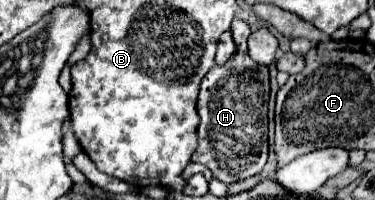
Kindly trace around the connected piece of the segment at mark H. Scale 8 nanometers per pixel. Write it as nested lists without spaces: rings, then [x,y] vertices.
[[[235,18],[233,20],[233,24],[231,24],[231,32],[233,32],[233,40],[235,40],[235,54],[223,64],[223,66],[213,66],[211,68],[211,72],[203,78],[203,82],[201,82],[201,92],[199,92],[199,102],[197,102],[197,112],[199,112],[199,118],[201,118],[201,122],[199,122],[199,148],[195,150],[195,154],[193,154],[193,158],[191,158],[191,162],[201,162],[201,164],[205,164],[211,172],[213,172],[213,178],[219,178],[219,180],[223,180],[225,184],[235,184],[237,180],[245,180],[245,176],[255,176],[257,172],[261,172],[261,168],[265,166],[265,162],[267,162],[267,102],[269,102],[269,68],[261,68],[261,66],[257,66],[257,64],[253,64],[253,58],[249,56],[249,52],[247,52],[247,38],[249,38],[249,34],[251,34],[251,30],[249,30],[249,26],[243,22],[243,20],[239,20],[239,18]]]

